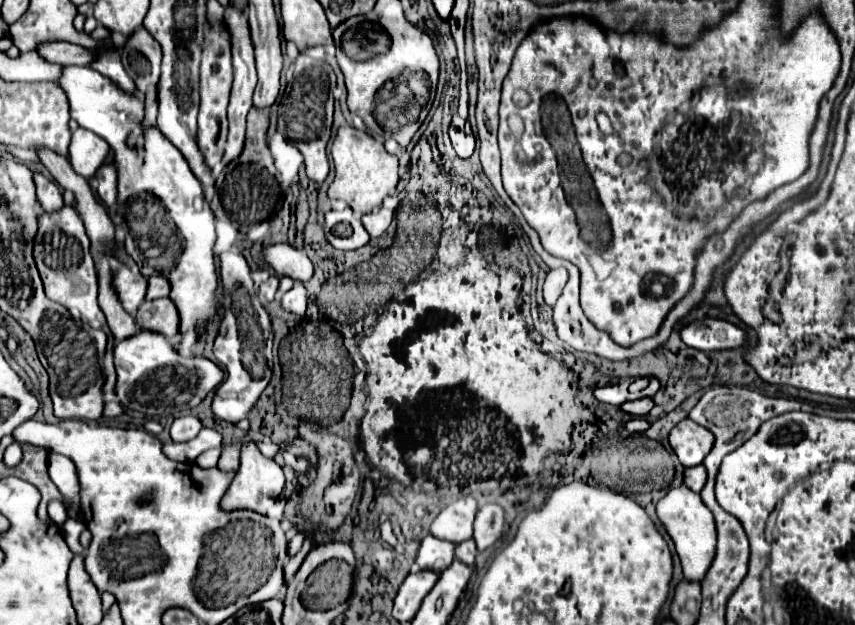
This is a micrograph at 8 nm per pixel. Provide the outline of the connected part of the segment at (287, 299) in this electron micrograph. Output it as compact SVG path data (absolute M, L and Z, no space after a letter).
M294 283L294 287L282 295L280 299L280 305L282 309L290 311L290 313L296 313L296 315L304 315L306 313L306 289L302 283Z

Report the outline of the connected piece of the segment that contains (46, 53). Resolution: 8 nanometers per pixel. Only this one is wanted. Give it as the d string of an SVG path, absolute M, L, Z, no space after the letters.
M48 41L48 43L40 43L36 47L36 53L46 59L48 63L56 63L62 67L68 65L90 65L92 59L92 51L74 45L74 43L66 43L66 41Z

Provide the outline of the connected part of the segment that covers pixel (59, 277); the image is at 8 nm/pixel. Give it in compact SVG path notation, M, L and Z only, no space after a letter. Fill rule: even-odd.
M66 207L58 211L42 211L38 215L38 233L34 237L34 249L32 249L38 273L42 277L46 297L64 305L66 309L76 307L84 319L100 319L104 323L104 315L98 309L98 279L94 271L94 261L90 253L90 239L86 235L80 215ZM54 239L62 239L62 247L54 245Z

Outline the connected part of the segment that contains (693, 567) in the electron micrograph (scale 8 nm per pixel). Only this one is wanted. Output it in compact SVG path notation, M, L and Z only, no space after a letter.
M680 485L680 487L670 489L658 501L656 511L658 511L660 523L666 527L668 535L672 537L672 541L676 545L676 553L678 553L678 557L682 561L682 569L684 569L684 579L690 583L702 581L716 555L716 523L714 523L710 509L706 509L700 495L692 493L686 485Z

